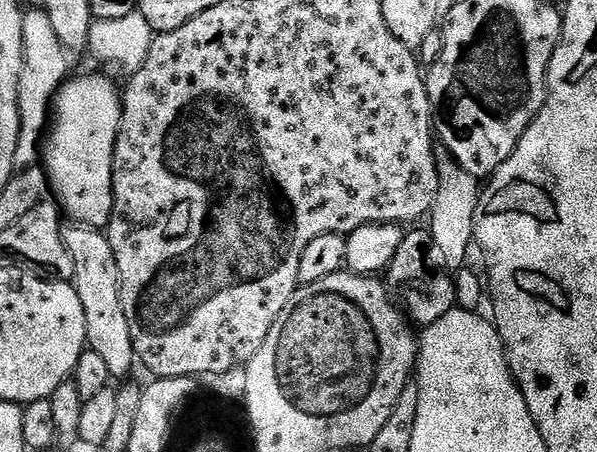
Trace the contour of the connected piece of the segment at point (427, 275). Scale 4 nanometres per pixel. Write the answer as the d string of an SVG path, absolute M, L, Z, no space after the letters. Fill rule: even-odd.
M417 228L421 229L414 233L405 233L403 243L399 243L399 251L395 251L395 259L391 259L387 270L387 289L395 298L396 304L407 314L408 320L414 326L424 327L443 319L443 315L447 315L450 309L454 308L455 285L450 278L449 281L445 278L448 276L438 275L431 268L428 259L429 249L433 246L433 236L428 228Z

